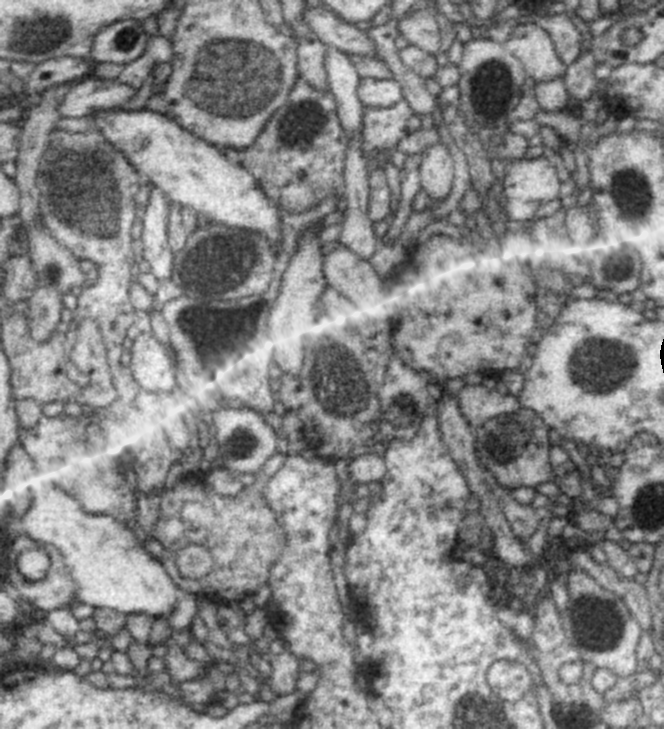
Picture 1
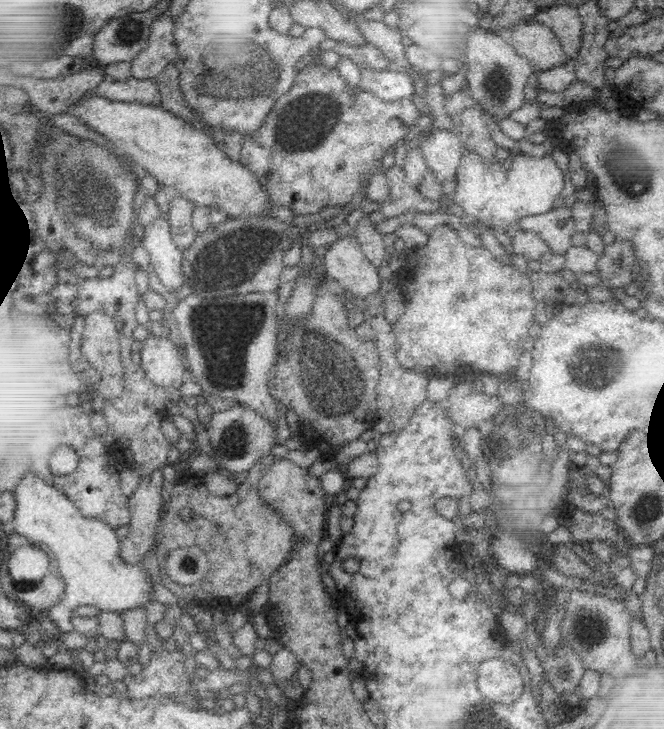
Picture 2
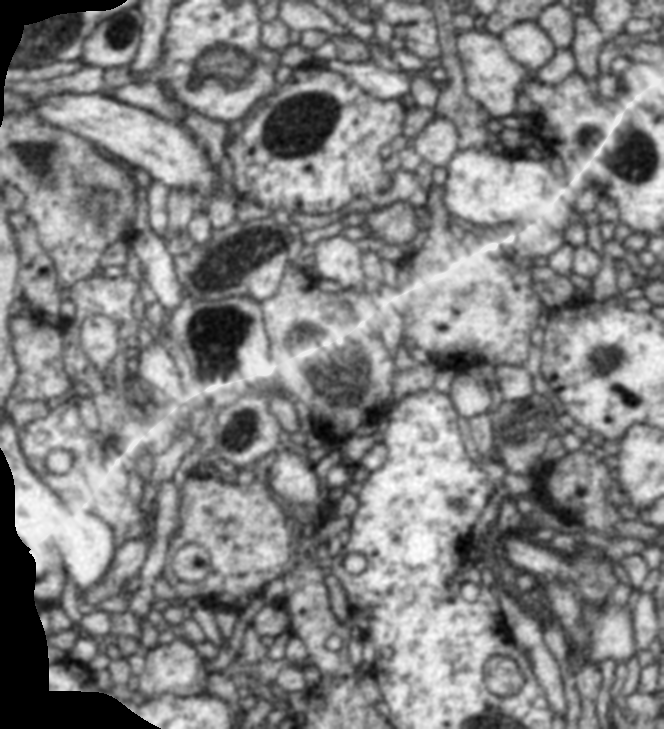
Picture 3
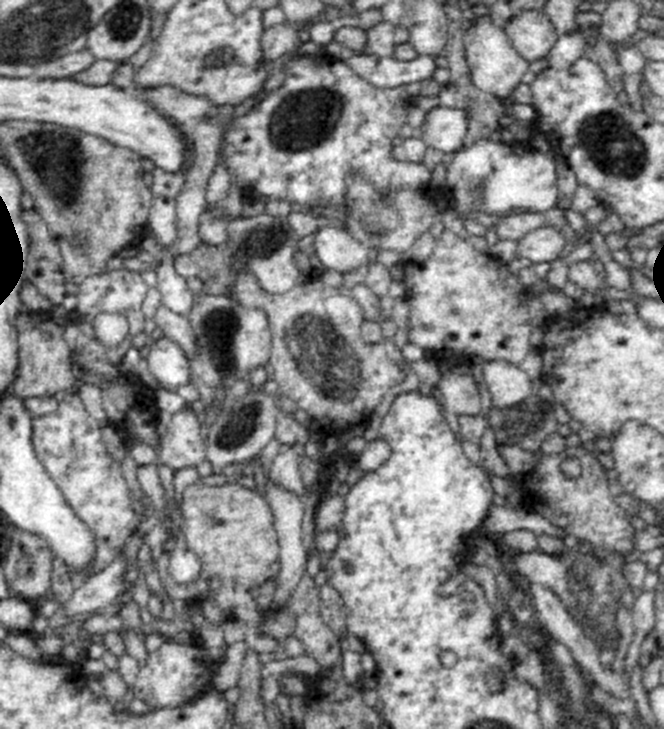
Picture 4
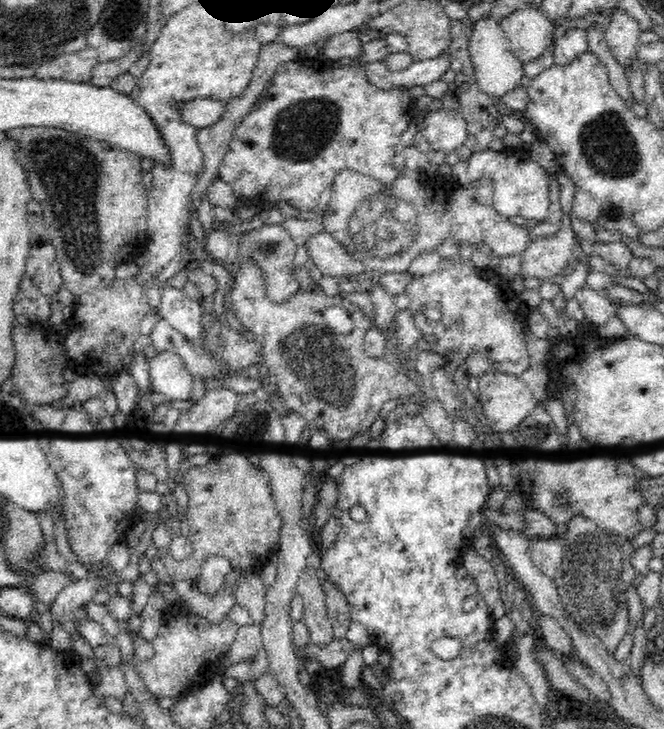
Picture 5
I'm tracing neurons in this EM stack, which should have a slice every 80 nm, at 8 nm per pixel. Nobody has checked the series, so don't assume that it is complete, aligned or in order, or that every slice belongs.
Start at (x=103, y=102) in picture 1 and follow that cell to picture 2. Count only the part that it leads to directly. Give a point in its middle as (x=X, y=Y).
(x=137, y=91)

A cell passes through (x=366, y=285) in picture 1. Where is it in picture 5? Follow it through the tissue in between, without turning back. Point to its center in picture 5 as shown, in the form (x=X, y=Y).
(x=328, y=254)

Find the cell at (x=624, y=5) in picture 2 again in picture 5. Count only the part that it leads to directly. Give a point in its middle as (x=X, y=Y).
(x=623, y=35)

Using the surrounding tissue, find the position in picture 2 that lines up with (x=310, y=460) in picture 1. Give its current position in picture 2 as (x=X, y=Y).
(x=304, y=462)

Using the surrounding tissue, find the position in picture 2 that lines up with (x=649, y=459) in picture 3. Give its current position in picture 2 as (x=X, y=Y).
(x=643, y=463)

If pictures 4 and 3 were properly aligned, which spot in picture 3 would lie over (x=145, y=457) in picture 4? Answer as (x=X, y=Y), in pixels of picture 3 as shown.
(x=149, y=450)

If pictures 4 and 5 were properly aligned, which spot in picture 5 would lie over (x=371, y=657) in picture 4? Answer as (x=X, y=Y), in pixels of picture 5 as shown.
(x=371, y=647)

